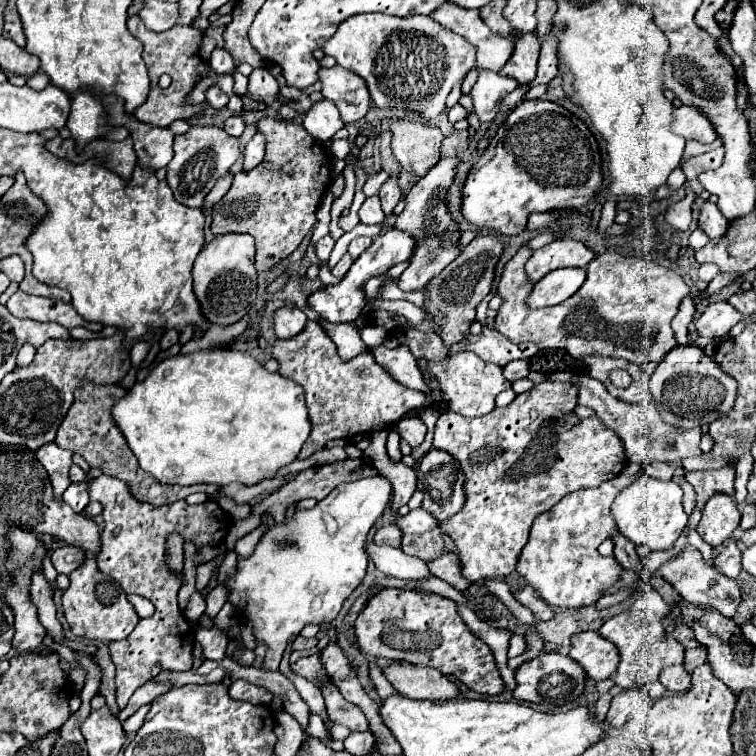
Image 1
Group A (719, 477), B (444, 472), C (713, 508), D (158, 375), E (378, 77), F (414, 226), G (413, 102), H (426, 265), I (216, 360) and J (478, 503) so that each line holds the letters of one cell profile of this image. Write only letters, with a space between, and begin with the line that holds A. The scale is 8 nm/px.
A
B
C
D I
E G
F H
J

